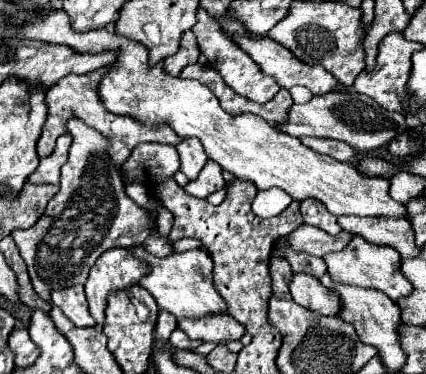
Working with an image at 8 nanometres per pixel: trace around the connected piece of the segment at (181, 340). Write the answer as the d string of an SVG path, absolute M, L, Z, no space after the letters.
M175 329L175 331L171 333L169 343L171 343L175 349L193 349L193 347L199 345L199 343L195 343L195 341L187 339L187 335L185 335L181 329Z

